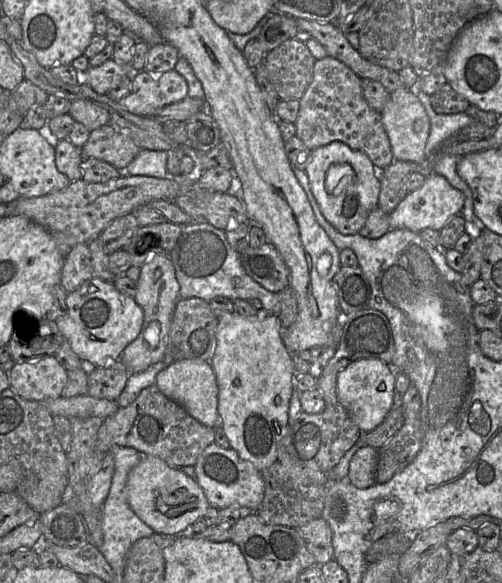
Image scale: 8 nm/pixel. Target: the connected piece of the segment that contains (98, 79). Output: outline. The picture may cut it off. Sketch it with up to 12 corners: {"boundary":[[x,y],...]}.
{"boundary":[[113,60],[92,67],[79,77],[99,94],[134,74],[131,65]]}

